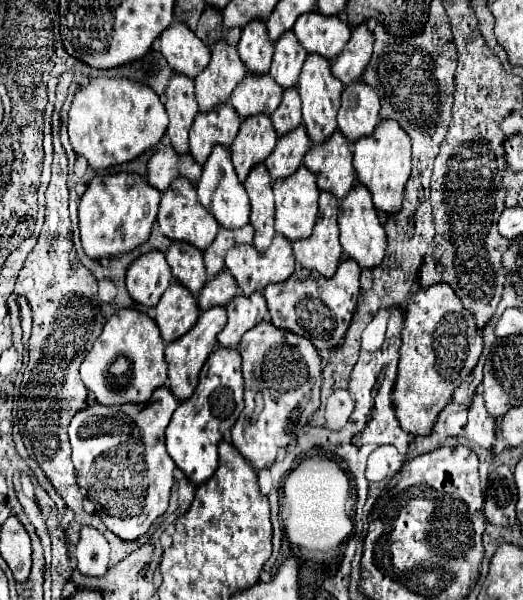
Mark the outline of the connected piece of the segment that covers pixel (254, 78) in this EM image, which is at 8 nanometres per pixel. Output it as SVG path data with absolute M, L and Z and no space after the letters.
M247 73L235 87L235 93L231 93L231 105L241 117L251 117L257 113L271 115L279 107L281 95L283 89L279 89L269 73Z

